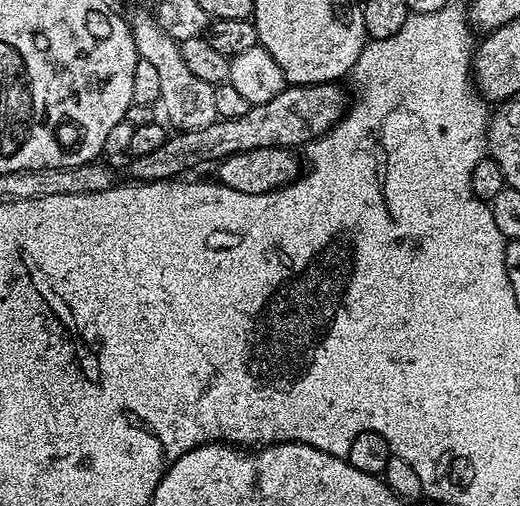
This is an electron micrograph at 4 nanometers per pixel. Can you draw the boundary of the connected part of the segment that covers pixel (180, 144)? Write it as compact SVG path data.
M313 83L311 87L288 85L273 100L265 104L249 106L248 112L237 119L217 118L210 125L193 131L177 130L169 134L167 141L158 149L145 155L137 155L131 161L133 180L157 183L163 179L184 177L187 171L203 163L219 165L234 153L246 153L250 149L286 147L303 148L314 139L325 135L344 118L350 107L350 99L336 83Z

